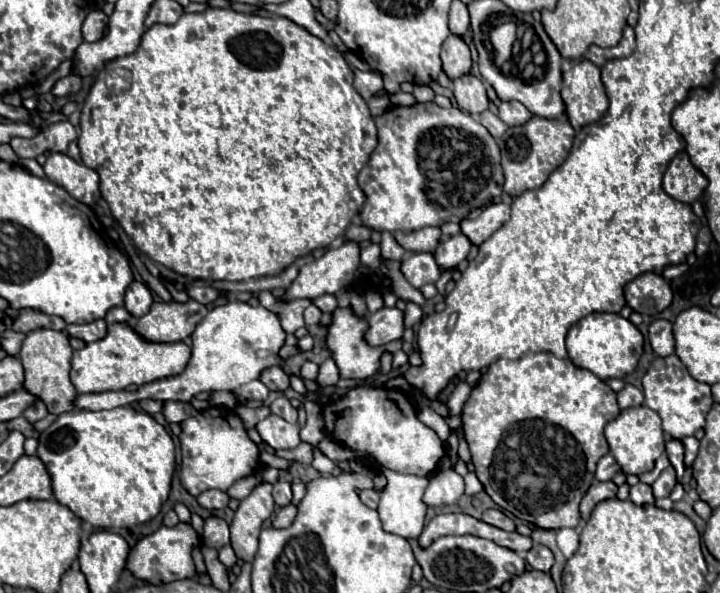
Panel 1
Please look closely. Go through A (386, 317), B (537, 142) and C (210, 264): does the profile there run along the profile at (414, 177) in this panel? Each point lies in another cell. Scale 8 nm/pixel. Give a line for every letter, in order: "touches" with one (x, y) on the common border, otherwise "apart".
A: apart
B: touches (500, 164)
C: touches (364, 165)

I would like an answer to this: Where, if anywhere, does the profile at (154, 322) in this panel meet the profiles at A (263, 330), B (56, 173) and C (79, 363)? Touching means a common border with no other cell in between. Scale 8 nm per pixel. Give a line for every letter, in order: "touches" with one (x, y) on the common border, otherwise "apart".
A: touches (199, 322)
B: apart
C: touches (152, 341)

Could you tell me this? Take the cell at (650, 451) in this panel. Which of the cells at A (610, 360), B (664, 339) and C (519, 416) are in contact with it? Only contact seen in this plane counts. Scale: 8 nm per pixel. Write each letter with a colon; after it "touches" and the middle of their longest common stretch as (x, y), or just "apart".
A: apart
B: apart
C: touches (604, 431)

